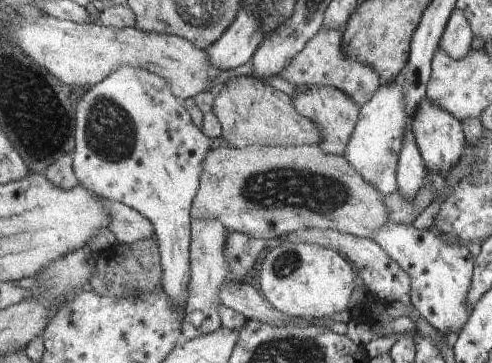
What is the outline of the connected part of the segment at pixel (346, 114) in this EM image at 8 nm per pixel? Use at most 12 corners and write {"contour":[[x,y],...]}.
{"contour":[[332,86],[294,87],[298,113],[345,155],[361,107]]}

